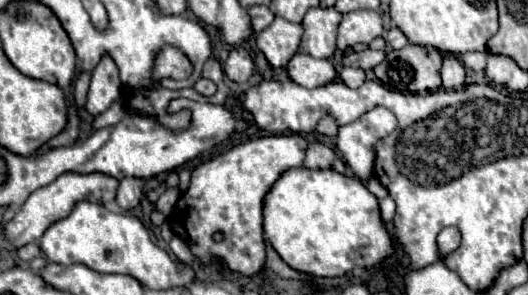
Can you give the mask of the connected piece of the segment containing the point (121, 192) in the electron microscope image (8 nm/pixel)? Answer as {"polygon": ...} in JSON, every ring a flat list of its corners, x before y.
{"polygon":[[125,178,119,182,119,190,117,190,117,204,129,212,139,204,139,198,143,194,143,180,137,178]]}

